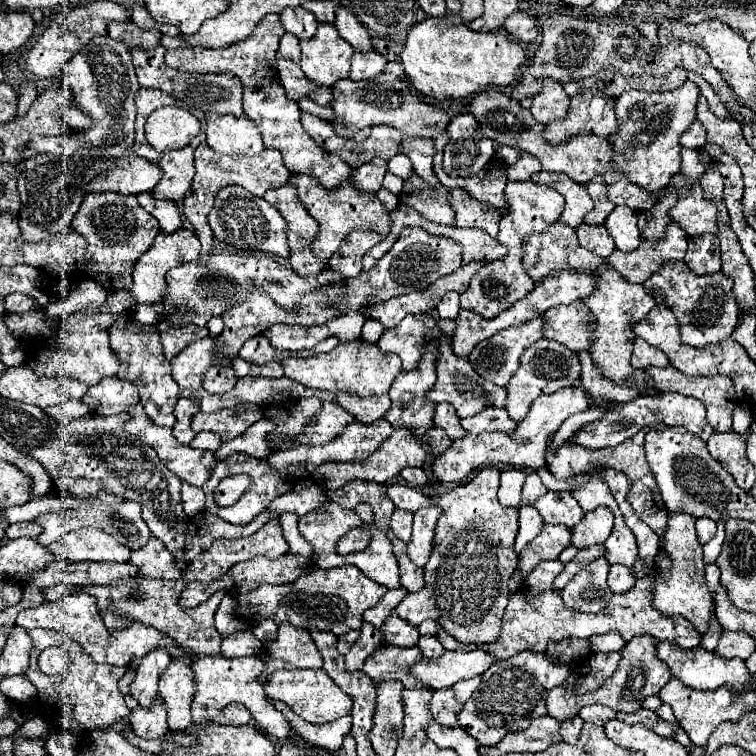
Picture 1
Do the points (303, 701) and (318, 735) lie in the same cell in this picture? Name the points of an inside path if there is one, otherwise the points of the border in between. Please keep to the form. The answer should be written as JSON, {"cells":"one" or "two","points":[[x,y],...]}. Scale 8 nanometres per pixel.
{"cells":"two","points":[[271,699],[285,702],[302,720],[313,725],[327,724],[351,714]]}

